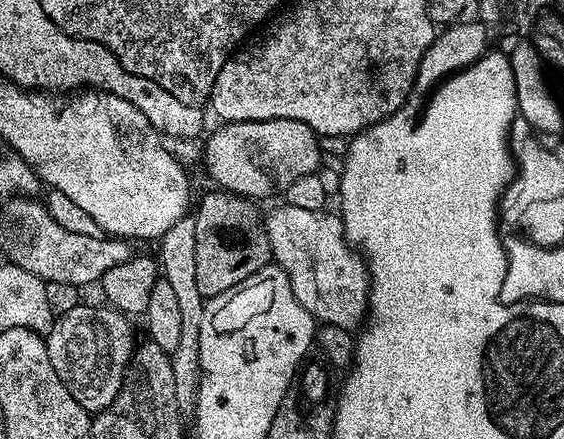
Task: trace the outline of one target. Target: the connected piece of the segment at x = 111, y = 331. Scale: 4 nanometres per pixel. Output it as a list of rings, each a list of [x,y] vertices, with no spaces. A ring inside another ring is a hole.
[[[80,304],[58,315],[45,336],[53,372],[57,372],[65,388],[69,388],[73,400],[88,412],[98,412],[113,404],[123,386],[124,373],[131,365],[131,356],[137,345],[135,334],[127,322],[130,322],[128,315],[112,310],[106,304]]]

